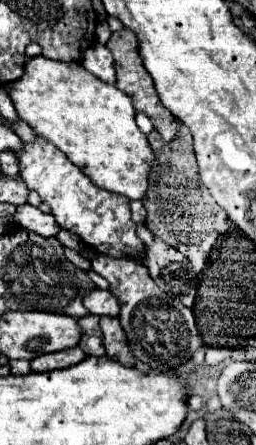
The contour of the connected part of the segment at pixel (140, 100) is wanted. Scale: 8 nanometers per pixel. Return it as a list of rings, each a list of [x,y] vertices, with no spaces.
[[[121,29],[121,31],[113,33],[111,39],[109,39],[109,43],[107,43],[107,49],[109,49],[109,51],[113,53],[113,57],[115,57],[115,71],[117,71],[117,83],[115,83],[115,85],[117,85],[121,91],[125,91],[125,93],[129,93],[129,95],[133,97],[135,109],[141,111],[141,113],[145,113],[145,115],[153,121],[155,131],[161,135],[161,139],[173,141],[173,139],[175,139],[175,133],[177,133],[177,121],[175,121],[175,117],[173,117],[173,115],[161,105],[161,101],[159,101],[159,95],[157,95],[157,91],[155,91],[155,85],[153,85],[153,79],[151,79],[151,75],[145,71],[143,61],[141,61],[139,53],[137,53],[137,37],[135,37],[135,33],[129,31],[129,29]]]

